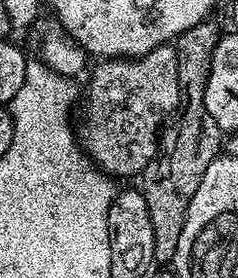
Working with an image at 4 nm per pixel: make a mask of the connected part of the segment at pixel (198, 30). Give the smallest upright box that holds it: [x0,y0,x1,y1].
[142,20,222,262]

